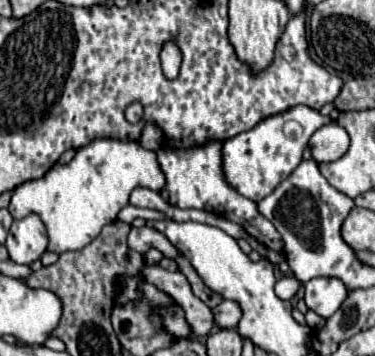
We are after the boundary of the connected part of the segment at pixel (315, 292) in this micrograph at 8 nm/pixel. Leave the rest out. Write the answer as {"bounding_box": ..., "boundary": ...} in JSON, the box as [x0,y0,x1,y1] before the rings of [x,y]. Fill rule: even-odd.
{"bounding_box":[305,278,347,318],"boundary":[[[313,278],[305,284],[305,304],[319,316],[329,318],[339,310],[341,302],[347,298],[347,288],[337,278]]]}

